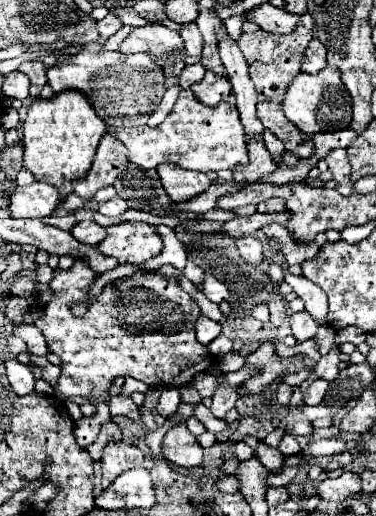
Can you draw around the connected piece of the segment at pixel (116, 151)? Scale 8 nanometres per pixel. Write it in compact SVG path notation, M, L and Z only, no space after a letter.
M106 133L100 139L100 145L88 175L74 183L74 193L82 199L94 197L98 189L112 185L116 177L126 169L126 165L128 165L128 149L118 139L112 139L112 135Z

